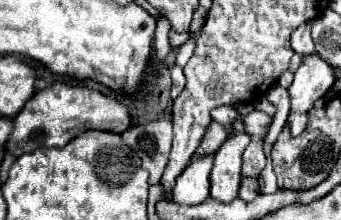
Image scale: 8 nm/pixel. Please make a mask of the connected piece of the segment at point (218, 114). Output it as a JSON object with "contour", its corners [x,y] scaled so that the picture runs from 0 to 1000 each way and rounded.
{"contour":[[[642,482],[642,491],[625,500],[619,527],[625,527],[630,555],[642,555],[648,573],[660,573],[666,609],[677,618],[677,600],[683,600],[683,564],[689,564],[689,545],[701,536],[701,509],[683,500],[683,482]]]}

